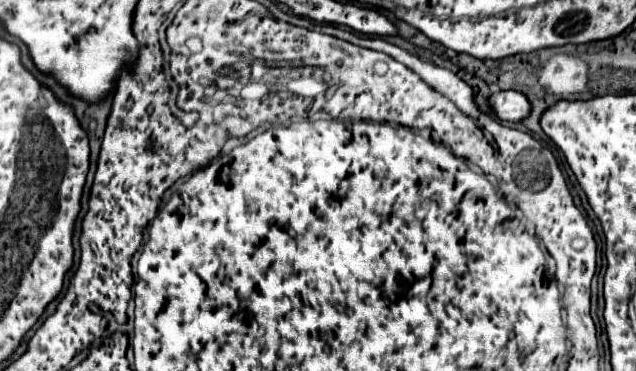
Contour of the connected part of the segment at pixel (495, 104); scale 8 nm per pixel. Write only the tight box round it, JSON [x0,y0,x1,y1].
[487,90,531,122]

